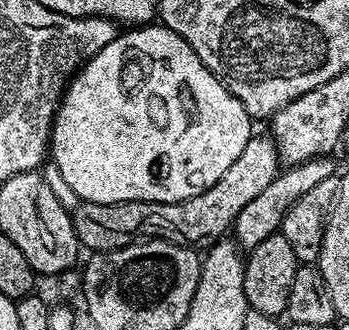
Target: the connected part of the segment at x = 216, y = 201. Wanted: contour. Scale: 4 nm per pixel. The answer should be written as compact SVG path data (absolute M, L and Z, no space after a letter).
M253 135L246 142L242 154L234 158L234 166L214 182L202 194L178 202L163 204L153 200L135 200L121 204L99 204L98 202L77 203L72 212L72 225L81 245L92 252L113 252L127 244L141 240L165 240L183 248L207 250L229 235L232 223L243 207L278 175L282 161L276 152L276 143L271 135Z

